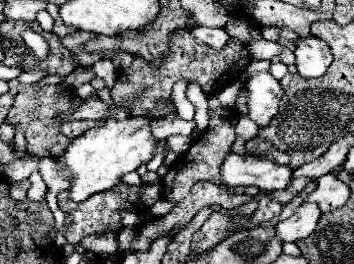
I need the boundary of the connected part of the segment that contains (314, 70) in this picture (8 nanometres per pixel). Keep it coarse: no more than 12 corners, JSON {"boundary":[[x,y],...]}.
{"boundary":[[297,38],[297,72],[319,78],[331,64],[331,50],[321,38]]}

